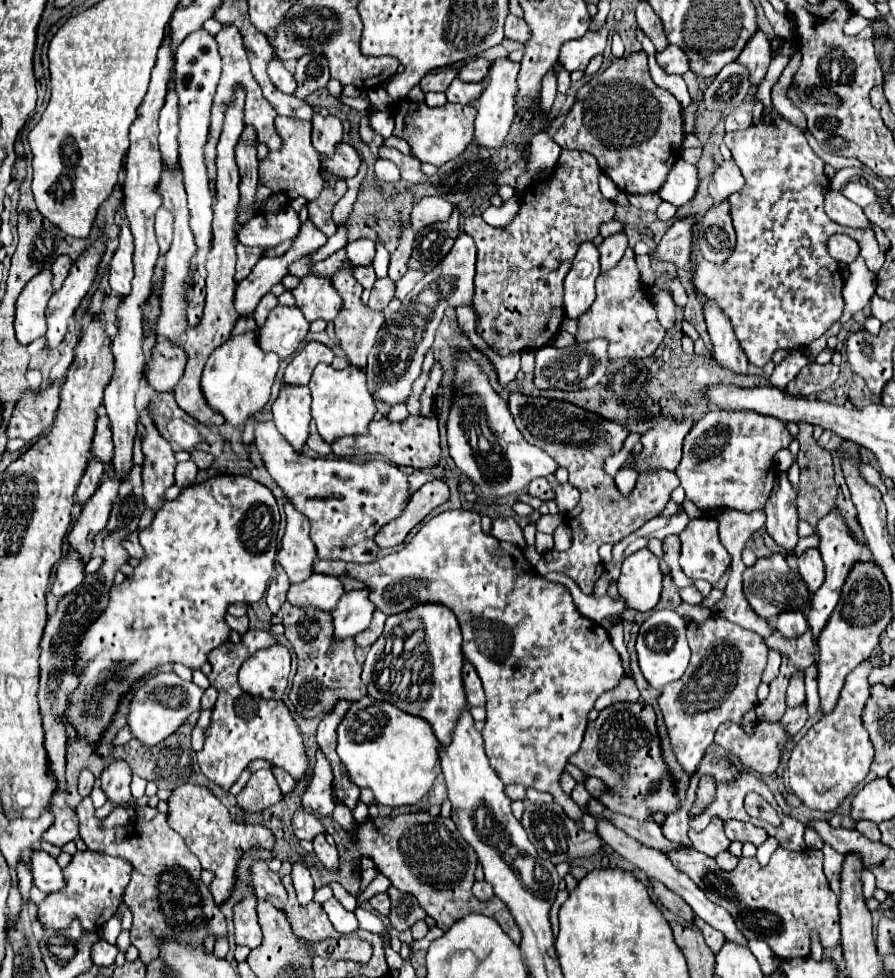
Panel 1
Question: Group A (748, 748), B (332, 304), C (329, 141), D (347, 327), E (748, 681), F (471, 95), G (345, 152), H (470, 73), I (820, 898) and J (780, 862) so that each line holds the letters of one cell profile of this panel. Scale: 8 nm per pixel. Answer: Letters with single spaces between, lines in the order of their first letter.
A
B
C
D
E
F
G
H
I J

